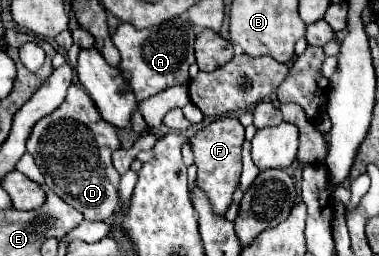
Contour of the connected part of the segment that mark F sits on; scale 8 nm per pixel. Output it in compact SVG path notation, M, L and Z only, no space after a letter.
M222 117L212 121L210 125L206 125L204 129L198 129L192 137L190 137L190 145L194 149L194 163L198 165L198 183L200 187L206 191L214 213L224 215L228 205L232 203L232 193L238 187L238 179L240 179L240 171L242 171L242 159L240 159L240 151L242 151L242 143L244 143L244 127L240 125L240 121L236 117Z

